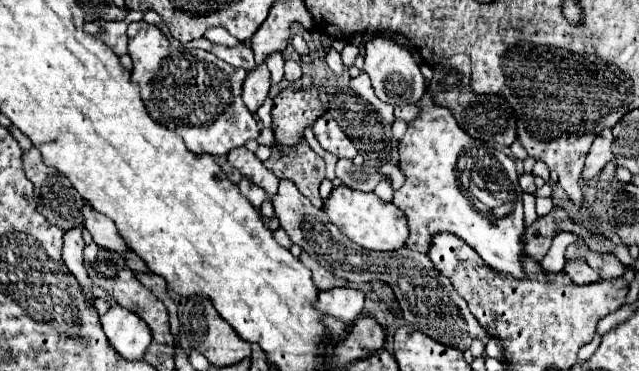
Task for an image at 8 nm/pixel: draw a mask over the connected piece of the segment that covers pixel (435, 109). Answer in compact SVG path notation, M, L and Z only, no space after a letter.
M424 93L418 105L420 105L420 113L414 121L408 123L408 129L400 141L400 169L406 175L406 183L394 193L394 199L392 199L392 203L398 209L402 209L408 219L410 237L406 241L406 247L418 253L428 253L430 237L440 231L450 231L460 239L464 239L494 271L510 273L518 279L524 279L524 271L520 263L522 251L524 251L524 245L520 241L524 233L522 189L518 185L514 159L496 147L474 141L468 133L464 133L458 127L450 109L434 105L434 99L430 99L430 93Z

